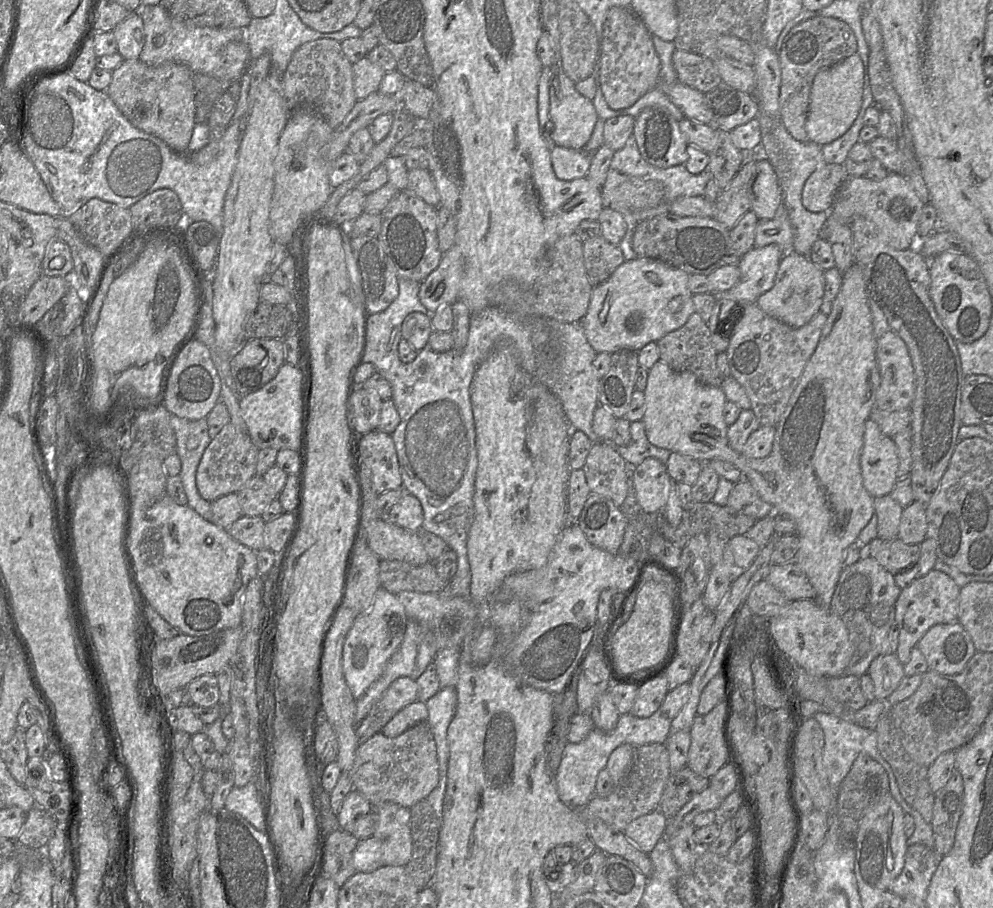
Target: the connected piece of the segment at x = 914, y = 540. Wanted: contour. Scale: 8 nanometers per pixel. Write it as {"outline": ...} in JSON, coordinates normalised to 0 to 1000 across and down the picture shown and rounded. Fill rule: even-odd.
{"outline":[[[919,552],[909,559],[904,593],[911,599],[926,599],[933,591],[933,556]]]}

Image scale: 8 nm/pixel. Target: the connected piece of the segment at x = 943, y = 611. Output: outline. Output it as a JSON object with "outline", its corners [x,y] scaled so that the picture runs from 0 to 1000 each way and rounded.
{"outline":[[[943,627],[919,639],[907,650],[901,665],[901,686],[905,692],[902,722],[908,731],[916,726],[917,716],[941,688],[965,685],[967,646],[962,640]]]}

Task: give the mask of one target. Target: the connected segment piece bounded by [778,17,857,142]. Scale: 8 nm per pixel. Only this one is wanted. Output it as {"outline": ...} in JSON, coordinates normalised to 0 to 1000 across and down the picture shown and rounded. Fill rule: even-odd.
{"outline":[[[820,19],[796,33],[783,57],[787,76],[785,127],[787,132],[802,154],[814,156],[811,134],[815,118],[816,100],[822,81],[863,57],[863,44],[854,26],[838,19]]]}

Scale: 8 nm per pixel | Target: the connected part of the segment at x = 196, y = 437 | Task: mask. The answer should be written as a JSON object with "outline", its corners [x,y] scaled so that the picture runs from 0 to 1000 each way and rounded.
{"outline":[[[172,456],[171,467],[177,480],[177,500],[182,507],[182,525],[189,557],[212,574],[212,553],[202,547],[197,535],[197,519],[205,497],[212,487],[207,460],[197,464]]]}

